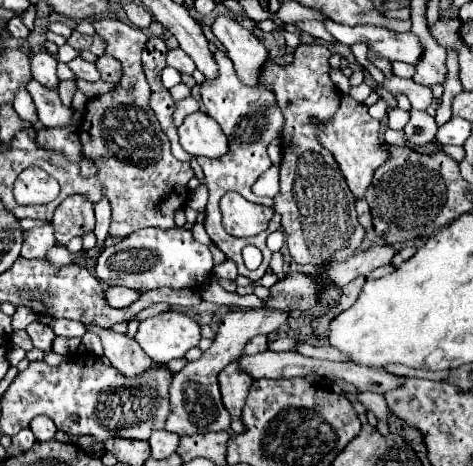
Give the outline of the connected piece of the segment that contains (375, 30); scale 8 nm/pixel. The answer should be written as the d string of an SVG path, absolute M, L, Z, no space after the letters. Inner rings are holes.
M332 20L324 22L328 32L346 46L352 46L356 42L368 44L372 52L376 52L382 58L388 58L390 62L402 60L412 66L418 64L422 56L422 42L412 32L392 32L382 26L342 26Z

